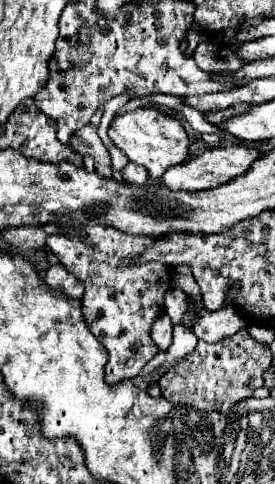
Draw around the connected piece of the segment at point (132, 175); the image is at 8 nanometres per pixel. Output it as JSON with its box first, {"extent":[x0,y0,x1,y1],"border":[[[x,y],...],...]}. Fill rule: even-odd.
{"extent":[121,163,149,185],"border":[[[129,163],[121,173],[129,185],[145,185],[149,181],[149,171],[141,165],[135,165],[135,163]]]}

